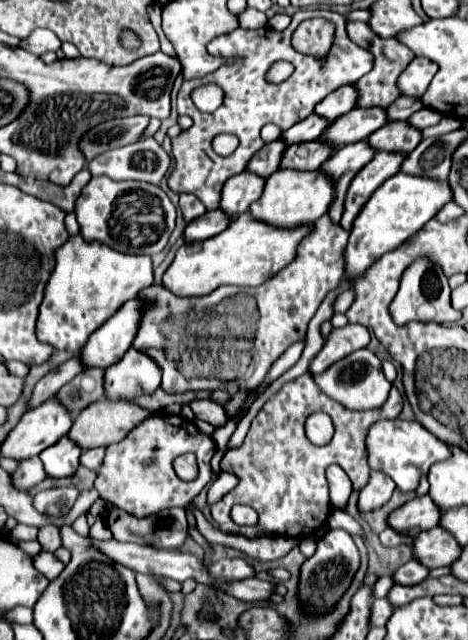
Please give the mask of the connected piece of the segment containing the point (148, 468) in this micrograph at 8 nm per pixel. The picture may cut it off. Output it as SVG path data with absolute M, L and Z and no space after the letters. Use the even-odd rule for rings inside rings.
M157 413L151 419L143 421L139 427L135 427L123 441L113 443L105 449L105 459L95 479L95 489L99 491L101 499L135 517L153 515L155 505L159 505L157 509L185 507L211 481L209 461L215 451L215 441L203 435L193 421L181 415ZM183 453L195 453L199 463L199 477L189 483L181 481L173 471L173 459Z

